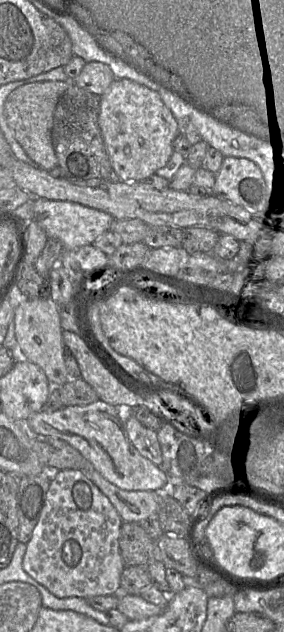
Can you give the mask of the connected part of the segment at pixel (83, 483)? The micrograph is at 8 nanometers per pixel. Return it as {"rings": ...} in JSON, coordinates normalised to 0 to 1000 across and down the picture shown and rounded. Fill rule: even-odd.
{"rings":[[[282,742],[183,747],[158,797],[109,853],[92,861],[81,900],[204,946],[394,943],[423,930],[423,915],[440,897],[419,867],[430,828],[384,790]]]}

